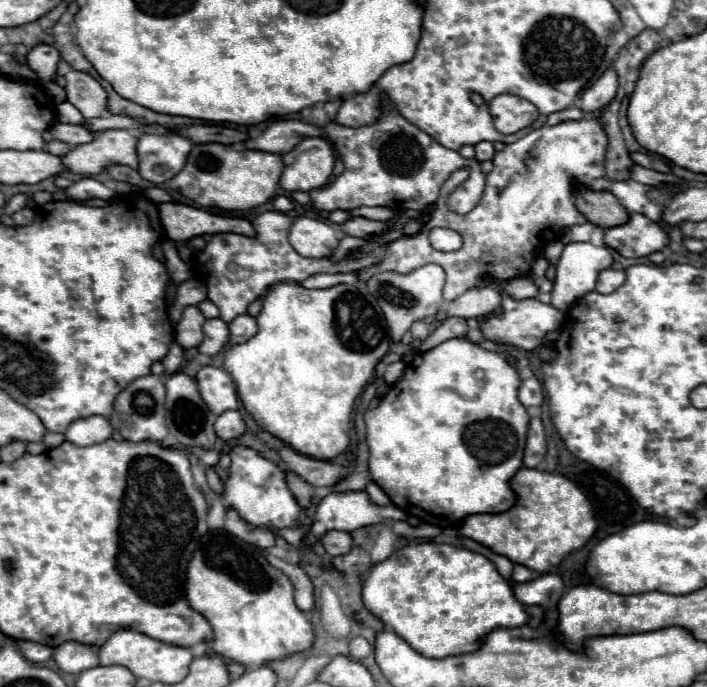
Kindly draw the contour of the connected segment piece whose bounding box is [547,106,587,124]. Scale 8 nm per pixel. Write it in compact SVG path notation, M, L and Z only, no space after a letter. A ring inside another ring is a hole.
M575 106L571 108L565 108L561 112L553 112L549 118L547 118L547 124L559 124L559 122L567 122L567 120L583 120L587 114Z

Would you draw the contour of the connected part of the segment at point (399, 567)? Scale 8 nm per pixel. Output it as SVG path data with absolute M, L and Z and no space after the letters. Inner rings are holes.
M435 542L405 546L393 552L387 560L375 564L363 582L363 604L419 654L435 658L455 656L455 652L475 652L475 648L479 648L479 640L483 640L487 632L495 628L515 628L527 622L523 604L517 602L509 582L497 572L489 558L467 548Z

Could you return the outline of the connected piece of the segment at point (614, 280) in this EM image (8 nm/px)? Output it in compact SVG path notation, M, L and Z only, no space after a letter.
M607 268L607 270L599 272L597 288L595 288L595 290L601 292L601 294L611 294L611 292L615 292L623 282L625 282L625 272L623 272L623 270Z

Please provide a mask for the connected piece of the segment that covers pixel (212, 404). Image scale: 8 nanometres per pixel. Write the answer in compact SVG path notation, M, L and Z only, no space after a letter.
M205 366L197 372L197 384L207 408L211 408L211 412L215 412L217 416L227 410L239 408L239 398L235 392L233 378L225 370L215 366Z

